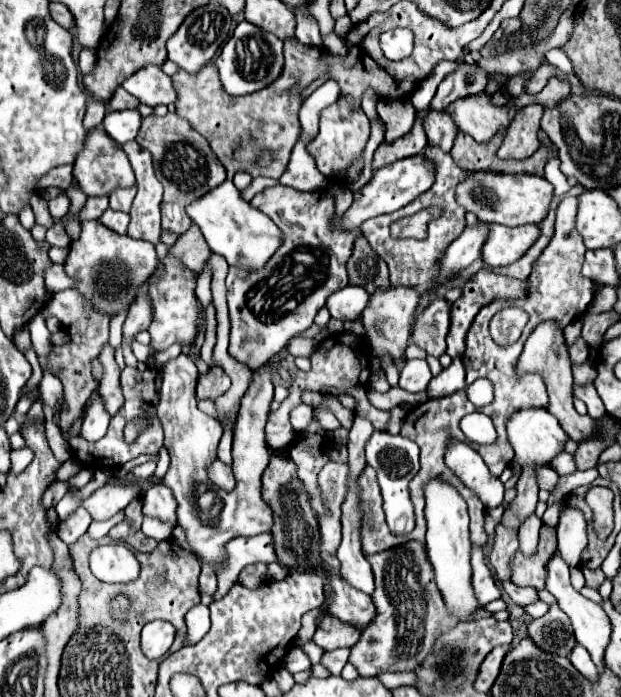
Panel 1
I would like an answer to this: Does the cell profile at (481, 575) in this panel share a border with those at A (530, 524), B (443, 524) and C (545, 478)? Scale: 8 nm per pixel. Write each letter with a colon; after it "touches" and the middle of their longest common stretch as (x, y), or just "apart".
A: apart
B: touches (471, 577)
C: apart

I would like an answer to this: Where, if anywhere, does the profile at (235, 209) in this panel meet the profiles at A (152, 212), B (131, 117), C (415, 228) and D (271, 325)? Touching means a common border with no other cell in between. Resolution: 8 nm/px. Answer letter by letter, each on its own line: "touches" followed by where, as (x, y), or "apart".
A: apart
B: apart
C: apart
D: touches (276, 248)

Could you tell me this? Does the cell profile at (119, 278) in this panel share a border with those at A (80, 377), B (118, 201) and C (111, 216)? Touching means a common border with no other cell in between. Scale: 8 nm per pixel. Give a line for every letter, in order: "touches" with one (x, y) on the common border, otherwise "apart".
A: touches (99, 312)
B: apart
C: touches (111, 228)

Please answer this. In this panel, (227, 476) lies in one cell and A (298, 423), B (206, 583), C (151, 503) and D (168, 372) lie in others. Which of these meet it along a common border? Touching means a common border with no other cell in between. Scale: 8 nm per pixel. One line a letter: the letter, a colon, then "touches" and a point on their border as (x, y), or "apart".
A: apart
B: apart
C: apart
D: touches (216, 484)

